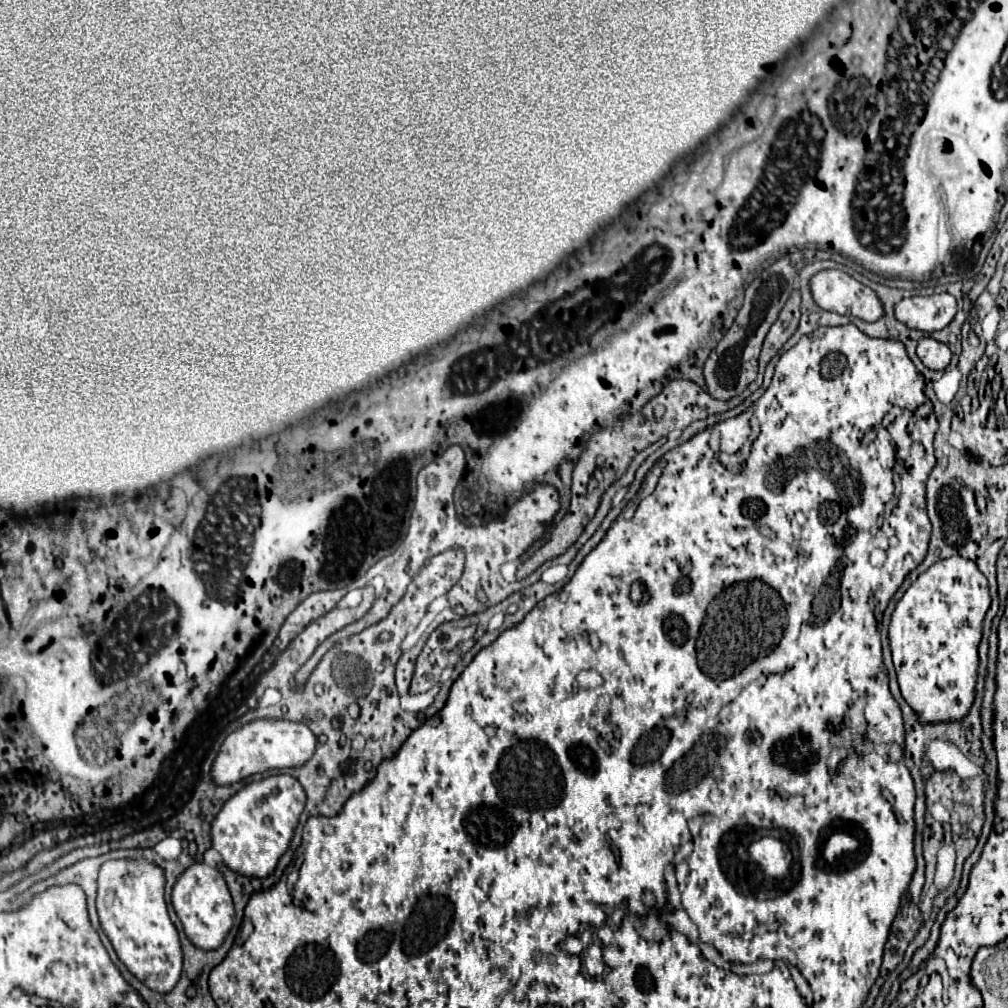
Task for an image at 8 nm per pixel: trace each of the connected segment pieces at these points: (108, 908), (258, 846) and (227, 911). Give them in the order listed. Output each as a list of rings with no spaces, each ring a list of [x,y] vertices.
[[[144,858],[108,860],[100,868],[96,908],[100,924],[118,958],[148,988],[170,992],[182,972],[182,948],[164,900],[166,876],[158,864]]]
[[[276,774],[260,782],[250,782],[236,792],[214,818],[212,846],[222,854],[222,860],[230,870],[264,878],[274,872],[278,858],[288,850],[304,804],[306,792],[294,776]]]
[[[204,862],[192,864],[178,878],[178,882],[174,884],[174,890],[172,890],[172,906],[178,914],[190,942],[218,942],[218,946],[220,946],[234,922],[234,904],[232,904],[228,886],[226,886],[220,870],[216,870]]]

